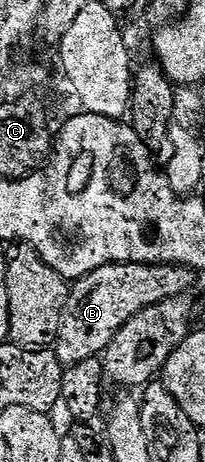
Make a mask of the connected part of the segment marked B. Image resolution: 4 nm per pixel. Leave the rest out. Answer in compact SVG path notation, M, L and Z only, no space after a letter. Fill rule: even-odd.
M108 263L76 280L59 321L55 350L61 366L66 368L79 361L98 358L107 349L107 345L111 345L115 333L119 333L119 329L123 329L123 325L127 325L135 313L143 313L143 309L151 305L173 299L177 294L175 273L176 268L171 263Z

